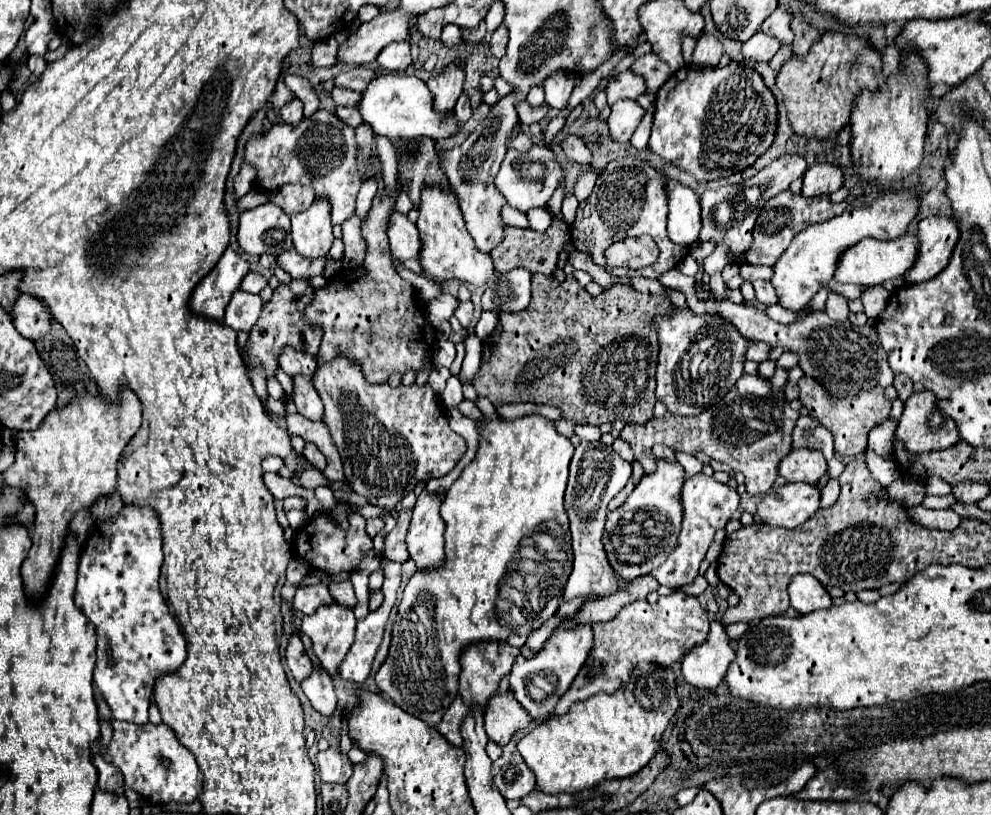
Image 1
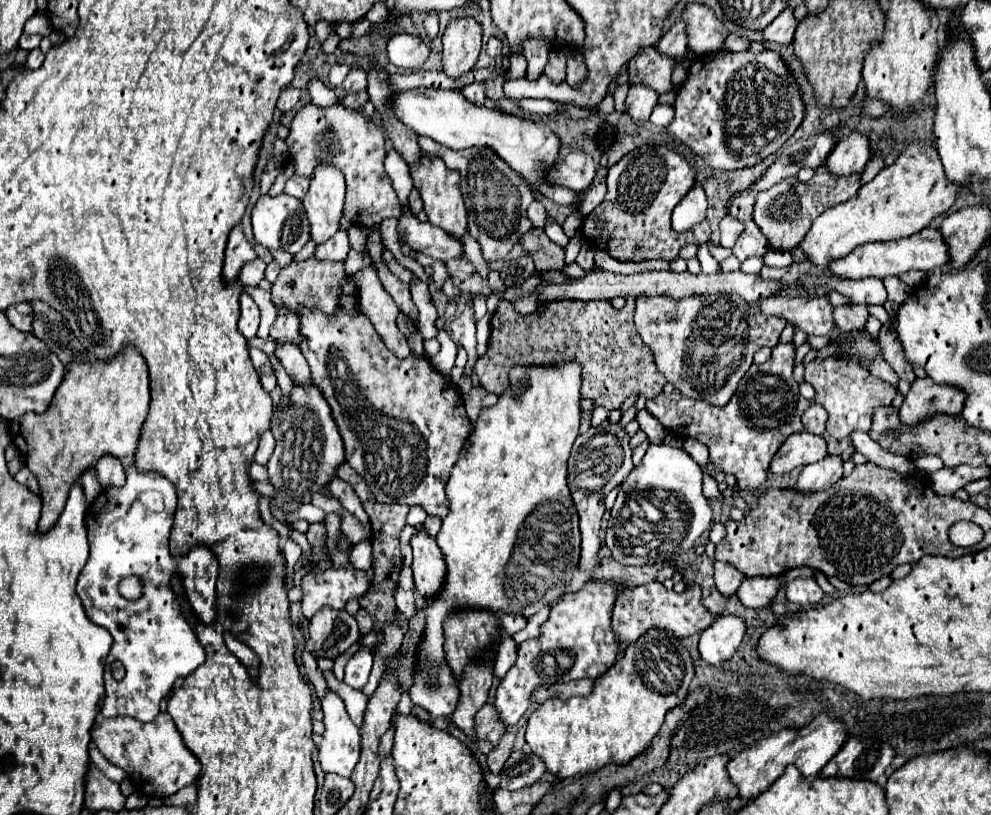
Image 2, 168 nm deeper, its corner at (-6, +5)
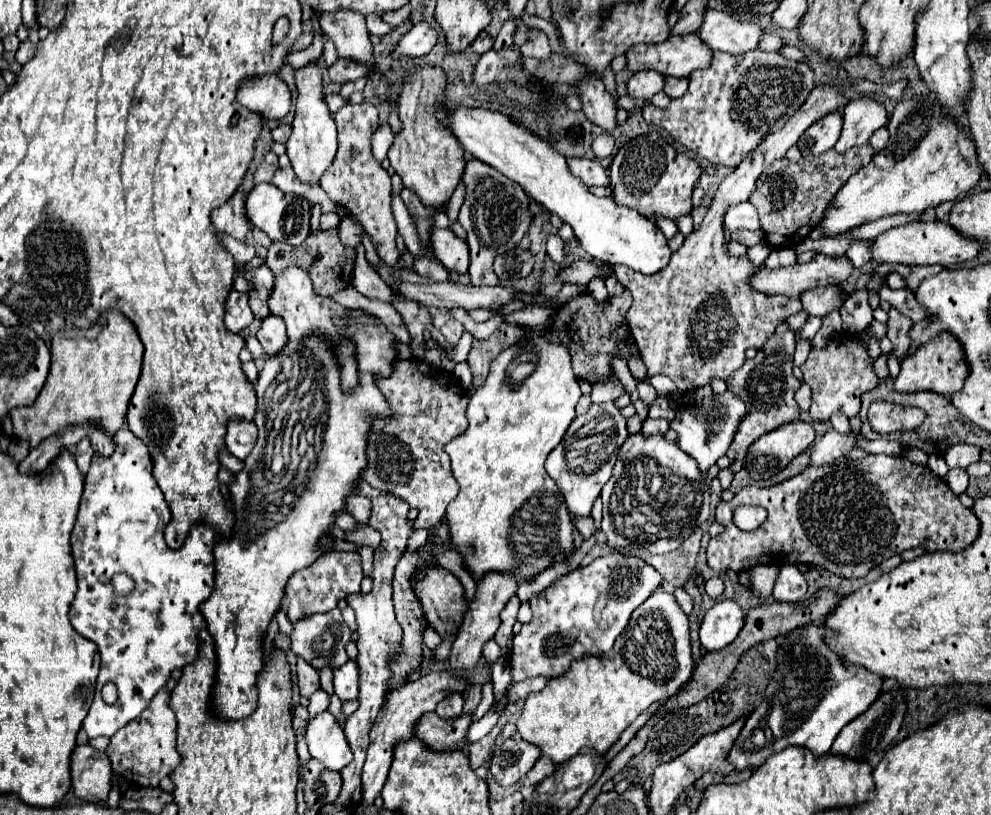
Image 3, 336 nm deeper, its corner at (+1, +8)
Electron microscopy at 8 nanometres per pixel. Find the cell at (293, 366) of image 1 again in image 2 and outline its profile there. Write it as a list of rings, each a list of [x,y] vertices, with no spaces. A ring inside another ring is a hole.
[[[279,309],[269,335],[277,343],[285,343],[287,339],[293,343],[299,343],[299,317],[295,313],[291,313],[289,309]]]

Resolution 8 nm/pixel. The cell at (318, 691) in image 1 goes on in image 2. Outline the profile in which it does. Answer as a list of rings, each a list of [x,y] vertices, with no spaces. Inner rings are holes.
[[[333,691],[321,701],[325,731],[319,743],[319,763],[325,773],[337,773],[351,777],[353,767],[359,761],[361,737],[359,729],[351,723],[341,697]]]

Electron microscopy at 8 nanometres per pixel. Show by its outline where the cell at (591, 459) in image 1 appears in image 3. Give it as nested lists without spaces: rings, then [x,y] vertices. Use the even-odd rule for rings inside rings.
[[[612,402],[606,404],[592,404],[588,414],[576,416],[570,428],[566,430],[562,442],[552,450],[546,462],[548,474],[556,480],[560,492],[564,494],[564,500],[568,504],[568,510],[576,518],[588,518],[592,512],[592,506],[596,498],[600,496],[602,486],[610,480],[612,468],[618,458],[618,450],[628,438],[626,420],[618,412],[618,408]]]

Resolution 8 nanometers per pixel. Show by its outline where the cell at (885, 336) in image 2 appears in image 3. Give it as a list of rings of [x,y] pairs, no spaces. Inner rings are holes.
[[[890,308],[888,312],[888,332],[886,336],[892,342],[892,354],[902,362],[908,354],[910,342],[908,342],[908,326],[912,326],[912,320],[906,318],[904,314],[900,314],[896,308]]]

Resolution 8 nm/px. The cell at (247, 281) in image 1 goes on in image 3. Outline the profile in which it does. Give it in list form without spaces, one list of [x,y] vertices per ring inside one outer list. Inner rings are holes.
[[[224,238],[224,248],[234,256],[236,264],[246,264],[256,256],[256,248],[246,242],[236,242],[234,238]]]

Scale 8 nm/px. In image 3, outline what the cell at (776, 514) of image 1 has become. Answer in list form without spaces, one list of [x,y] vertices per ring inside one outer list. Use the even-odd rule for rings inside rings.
[[[828,430],[818,442],[814,442],[810,452],[810,466],[826,466],[828,462],[834,462],[842,456],[846,456],[854,448],[856,436],[852,434],[838,434],[834,430]]]

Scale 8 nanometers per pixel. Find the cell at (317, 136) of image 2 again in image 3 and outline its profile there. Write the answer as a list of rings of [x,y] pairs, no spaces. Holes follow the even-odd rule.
[[[364,100],[362,104],[346,102],[336,112],[336,126],[338,126],[338,152],[334,164],[324,173],[320,180],[322,190],[330,196],[332,202],[340,204],[348,214],[352,214],[364,230],[372,236],[372,242],[378,250],[378,256],[388,264],[394,266],[398,262],[398,250],[394,238],[398,234],[396,220],[390,208],[390,174],[380,166],[380,162],[372,156],[372,136],[378,122],[378,110]]]

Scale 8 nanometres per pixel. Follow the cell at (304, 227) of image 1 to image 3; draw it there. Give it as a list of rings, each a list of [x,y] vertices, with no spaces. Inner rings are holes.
[[[308,64],[300,70],[296,70],[296,88],[298,88],[298,102],[296,102],[296,116],[292,122],[292,136],[286,142],[288,156],[292,160],[292,168],[296,176],[304,184],[320,184],[322,174],[332,166],[332,160],[336,156],[336,124],[332,120],[332,114],[324,102],[322,94],[322,76],[320,68],[316,64]]]

